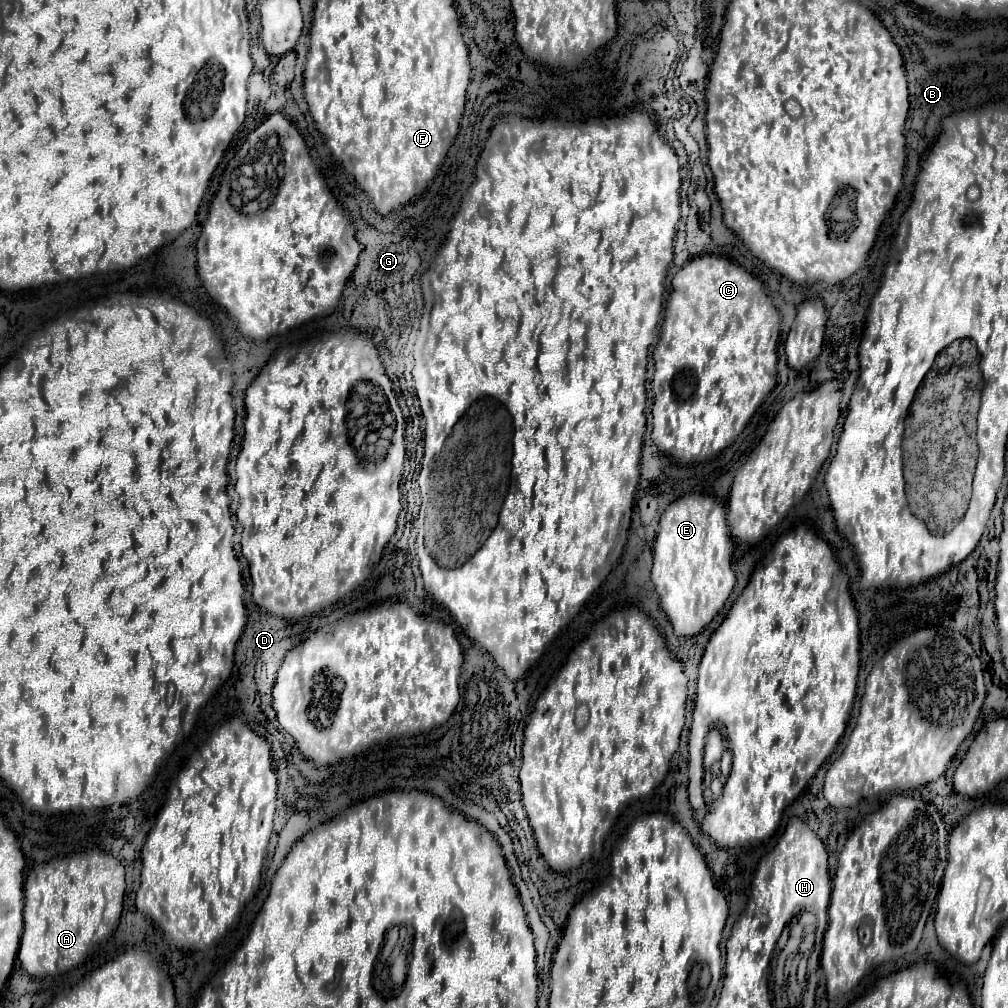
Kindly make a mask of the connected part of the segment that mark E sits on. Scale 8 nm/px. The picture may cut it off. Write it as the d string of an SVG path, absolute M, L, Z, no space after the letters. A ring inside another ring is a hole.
M688 494L670 502L664 510L654 542L652 582L676 636L698 636L724 608L736 584L732 548L726 510L712 496Z

